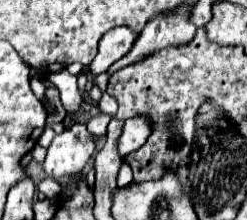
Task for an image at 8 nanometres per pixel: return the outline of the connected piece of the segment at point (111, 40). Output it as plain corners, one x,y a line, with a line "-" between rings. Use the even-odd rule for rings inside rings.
115,27
109,33
105,33
103,39
99,41
99,53
89,65
89,73
91,75
105,73
117,59
125,57
131,51
135,39
137,33
133,33
133,29
129,27

